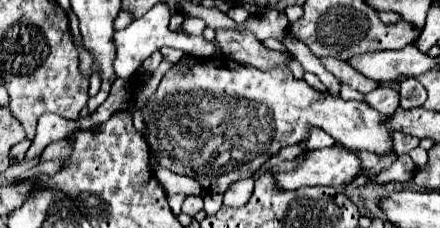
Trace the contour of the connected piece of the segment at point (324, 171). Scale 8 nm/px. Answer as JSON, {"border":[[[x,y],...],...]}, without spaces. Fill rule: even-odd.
{"border":[[[334,145],[318,151],[310,151],[304,163],[292,173],[274,173],[278,189],[298,189],[298,187],[338,187],[354,181],[364,173],[362,161],[354,151]]]}

